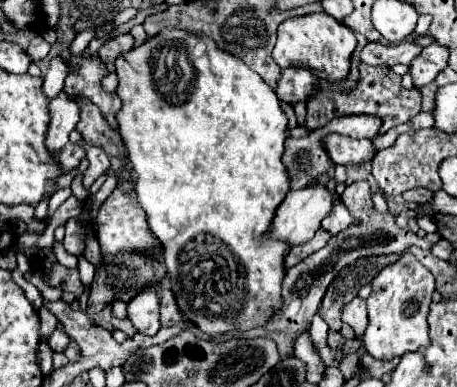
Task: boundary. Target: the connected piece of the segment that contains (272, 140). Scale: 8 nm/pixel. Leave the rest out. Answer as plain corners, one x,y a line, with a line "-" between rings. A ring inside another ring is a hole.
162,30
162,34
148,38
144,44
134,46
122,58
114,62
116,74
118,74
118,88
116,94
122,100
122,108
116,114
116,120
120,124
120,136
128,150
128,158
134,166
134,178
136,178
136,194
138,202
148,214
148,226
154,232
154,236
160,240
164,248
164,260
166,270
172,280
172,290
176,294
176,302
184,314
184,320
194,322
202,332
206,334
224,334
228,330
250,330
254,326
262,326
266,318
270,318
270,310
276,310
282,302
280,298
280,284
284,276
284,252
288,248
286,242
280,240
266,240
262,232
268,230
272,216
280,202
284,200
288,192
288,176
282,166
282,150
284,140
288,136
300,136
300,128
288,132
288,120
284,110
280,108
280,100
276,92
254,74
240,58
234,58
234,54
226,54
224,50
218,50
218,44
212,38
198,36
198,34
186,34
186,30

